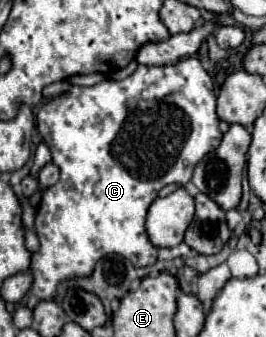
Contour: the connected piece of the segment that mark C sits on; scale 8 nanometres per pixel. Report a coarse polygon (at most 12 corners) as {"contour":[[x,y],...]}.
{"contour":[[196,57],[70,87],[36,127],[60,179],[26,305],[104,255],[220,145]]}

